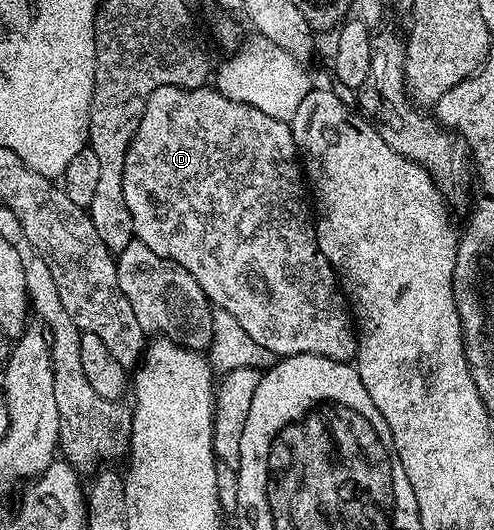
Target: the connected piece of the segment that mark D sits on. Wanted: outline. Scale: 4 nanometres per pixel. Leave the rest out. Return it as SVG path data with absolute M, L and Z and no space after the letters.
M206 85L195 90L187 90L183 86L162 86L147 97L141 124L133 136L131 147L127 149L123 173L125 204L133 220L135 238L145 244L145 248L157 252L157 256L181 264L181 268L185 268L185 272L192 274L201 284L208 302L235 316L245 332L274 356L316 354L338 362L351 362L357 349L357 330L353 325L349 303L335 277L335 270L325 260L325 256L319 253L313 210L309 205L309 190L305 185L305 175L297 157L290 125L273 116L265 116L265 112L259 112L249 104L229 100L217 88L207 89Z

